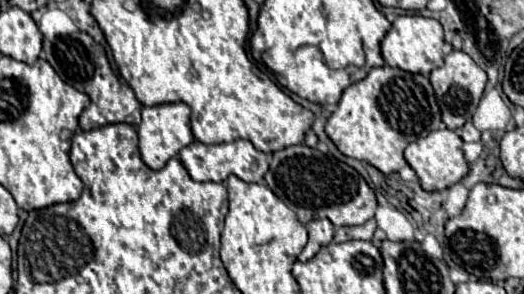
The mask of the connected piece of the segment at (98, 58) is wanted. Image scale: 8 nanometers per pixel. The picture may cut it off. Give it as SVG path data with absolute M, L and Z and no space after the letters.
M77 30L69 36L59 36L55 40L43 40L43 50L45 50L45 60L55 68L55 72L59 72L63 80L71 82L73 88L83 90L91 98L91 108L83 110L79 116L79 126L83 130L93 130L93 128L113 124L113 122L127 122L133 126L141 122L143 106L135 98L133 88L115 76L107 60L105 48L97 44L89 34Z

